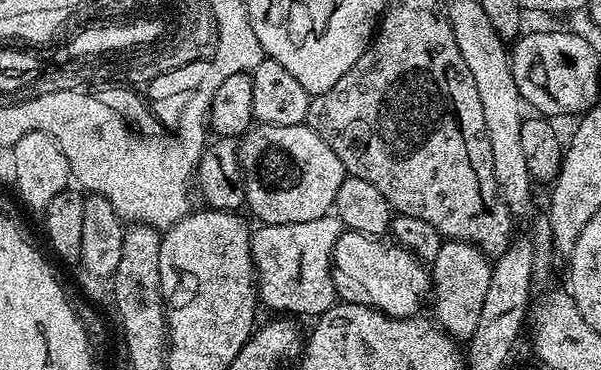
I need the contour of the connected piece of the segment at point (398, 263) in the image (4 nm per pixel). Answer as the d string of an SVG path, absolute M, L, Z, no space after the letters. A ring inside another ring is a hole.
M345 230L341 234L332 253L332 279L339 301L383 310L397 318L419 315L424 297L430 294L429 271L409 250L391 241L384 241L388 240L353 230Z

